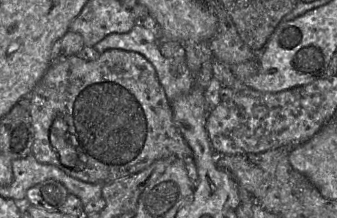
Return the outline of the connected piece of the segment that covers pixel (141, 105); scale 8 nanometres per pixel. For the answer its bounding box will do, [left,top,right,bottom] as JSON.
[27,49,192,185]

